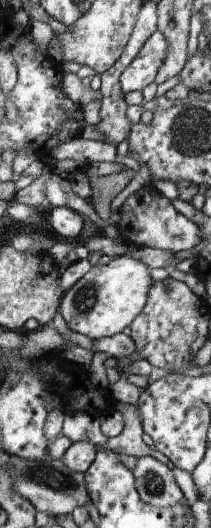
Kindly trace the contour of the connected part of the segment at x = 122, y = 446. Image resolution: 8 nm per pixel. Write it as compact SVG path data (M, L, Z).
M115 403L114 411L120 412L124 418L123 431L116 437L109 437L103 445L96 445L96 453L98 449L109 449L113 453L126 454L133 457L142 457L151 455L152 447L144 443L142 439L143 428L139 420L139 413L135 404Z

